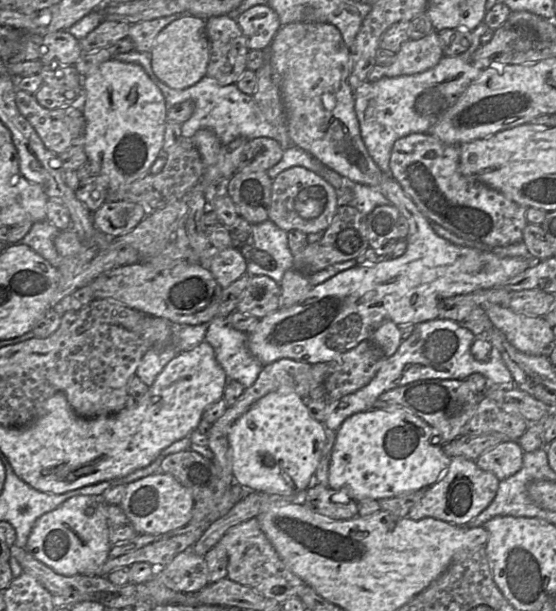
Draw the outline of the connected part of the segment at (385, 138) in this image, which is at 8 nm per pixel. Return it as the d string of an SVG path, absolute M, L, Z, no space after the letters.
M482 21L472 30L469 49L459 56L444 55L431 69L414 75L384 77L376 82L363 82L354 91L354 109L360 134L367 151L380 170L390 174L390 157L394 143L412 133L427 133L442 114L455 104L466 88L481 74L472 63L473 53L480 47L481 36L489 27Z

